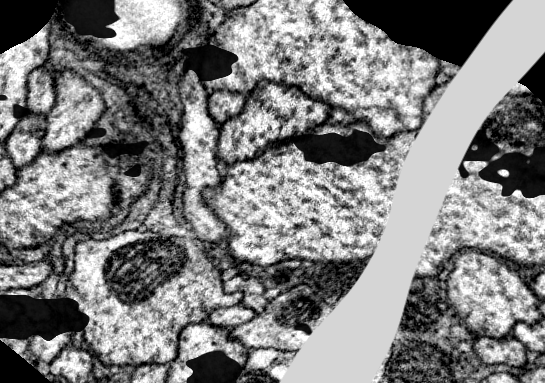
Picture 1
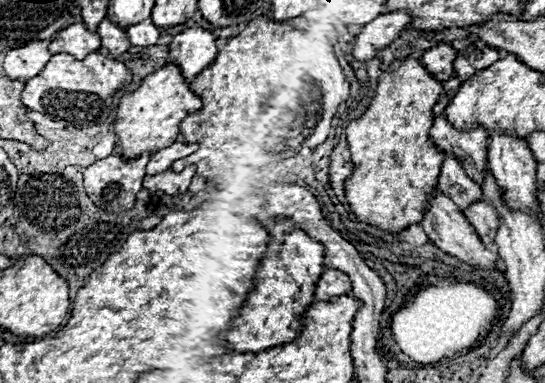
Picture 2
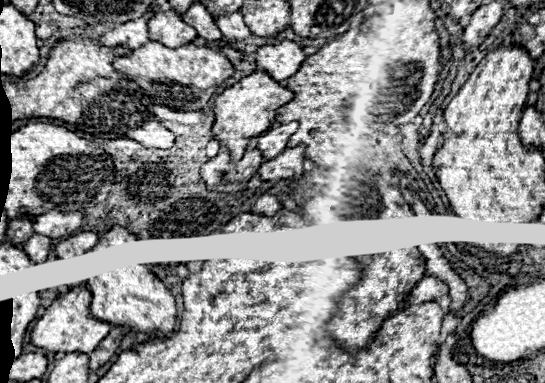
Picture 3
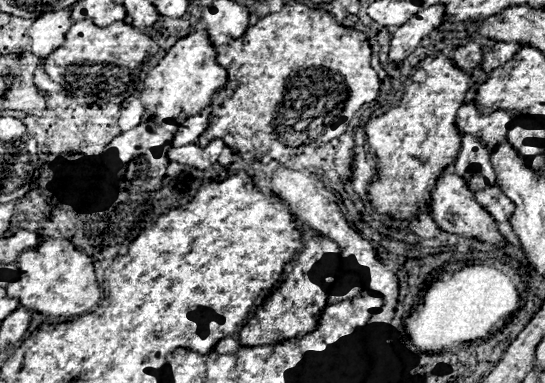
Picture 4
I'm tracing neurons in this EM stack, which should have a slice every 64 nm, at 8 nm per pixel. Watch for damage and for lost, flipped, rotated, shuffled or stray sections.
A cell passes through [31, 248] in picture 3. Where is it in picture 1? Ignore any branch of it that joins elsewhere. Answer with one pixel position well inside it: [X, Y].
[539, 380]

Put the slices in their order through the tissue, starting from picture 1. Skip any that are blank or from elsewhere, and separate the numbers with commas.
1, 4, 2, 3

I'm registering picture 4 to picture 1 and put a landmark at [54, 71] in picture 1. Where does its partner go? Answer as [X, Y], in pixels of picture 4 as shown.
[496, 220]

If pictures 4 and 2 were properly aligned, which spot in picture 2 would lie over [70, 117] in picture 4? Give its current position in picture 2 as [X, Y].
[46, 139]

